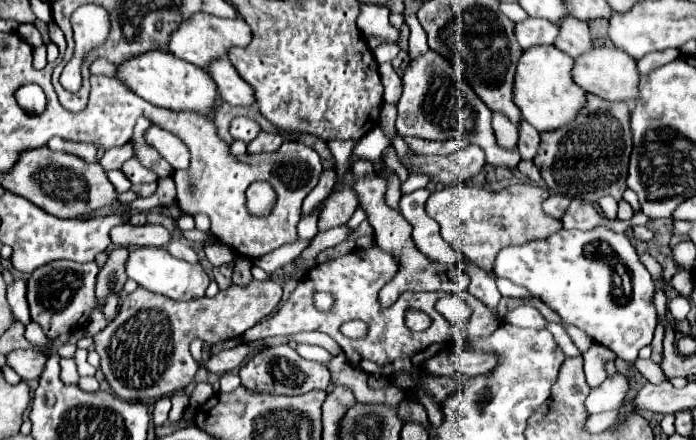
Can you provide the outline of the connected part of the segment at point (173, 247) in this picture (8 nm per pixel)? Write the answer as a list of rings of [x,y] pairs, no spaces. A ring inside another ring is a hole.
[[[172,240],[172,242],[166,246],[166,250],[168,250],[174,258],[182,258],[182,260],[188,260],[188,262],[198,262],[196,252],[194,252],[190,246],[186,246],[186,244],[178,242],[178,240]]]

